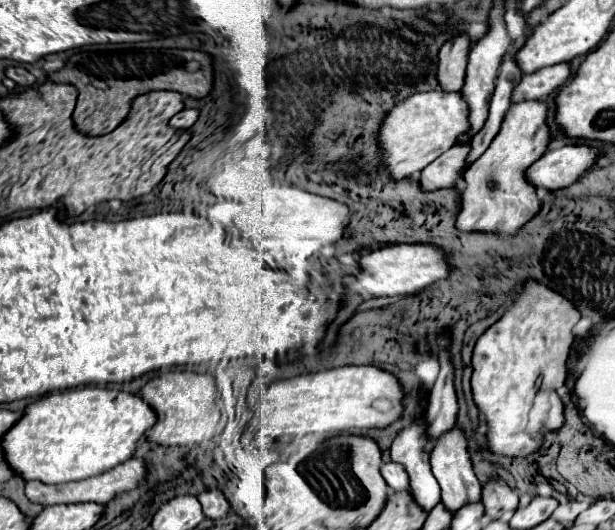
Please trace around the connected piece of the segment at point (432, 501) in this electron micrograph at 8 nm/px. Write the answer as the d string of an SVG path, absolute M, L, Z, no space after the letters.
M424 421L400 431L392 443L392 461L400 463L410 479L410 495L422 511L432 511L440 503L440 485L430 471L428 453L424 451Z

